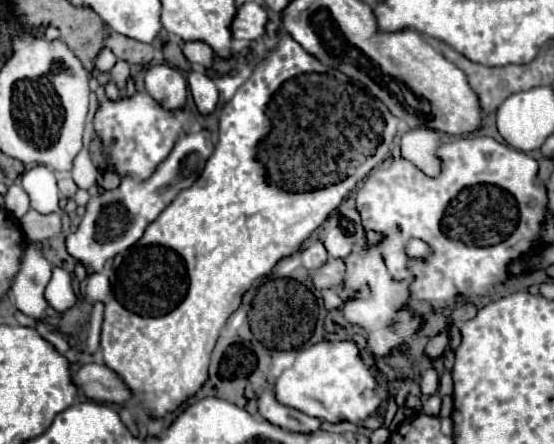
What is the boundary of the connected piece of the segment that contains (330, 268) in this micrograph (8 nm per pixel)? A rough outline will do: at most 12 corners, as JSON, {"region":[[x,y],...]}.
{"region":[[329,258],[313,272],[319,290],[345,282],[345,262]]}

